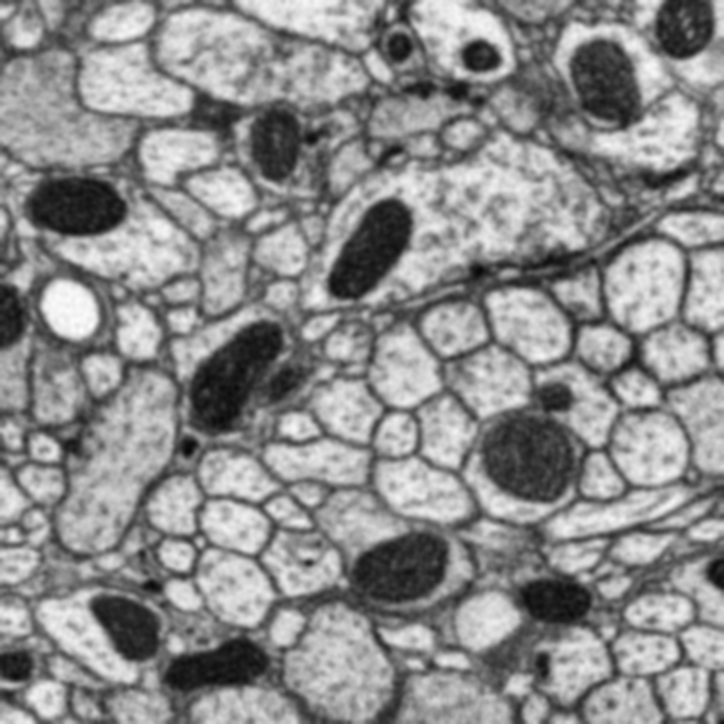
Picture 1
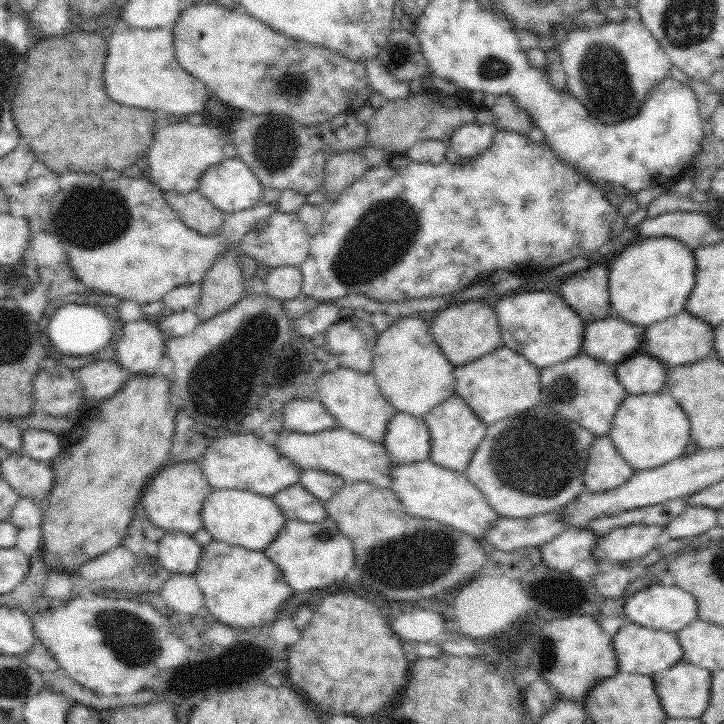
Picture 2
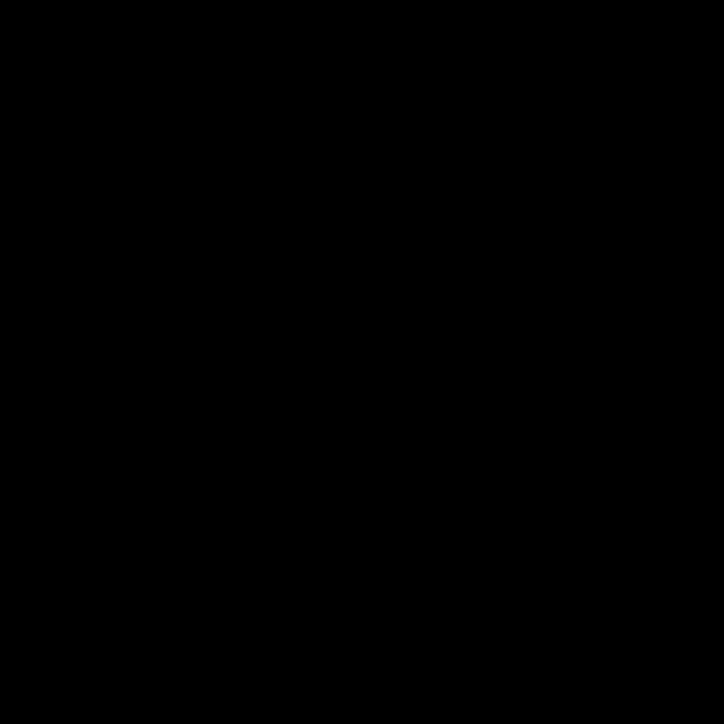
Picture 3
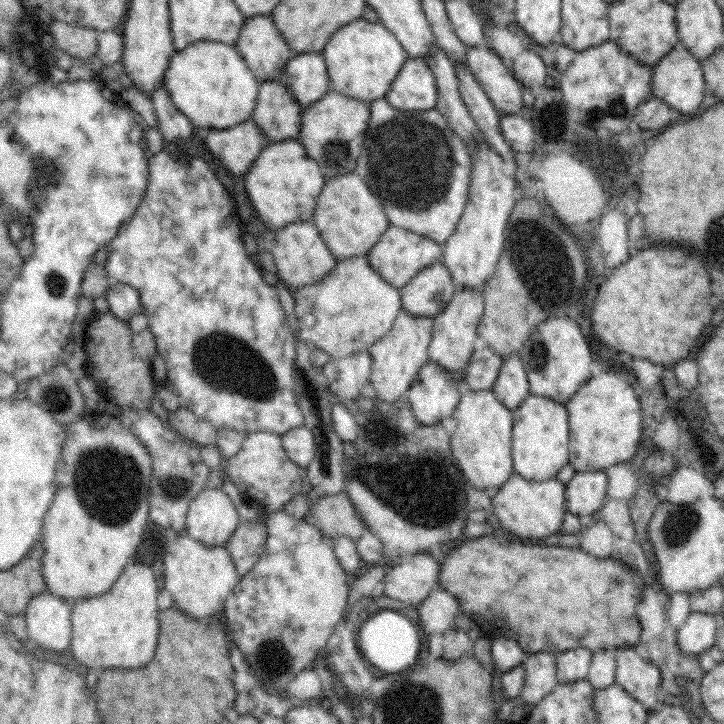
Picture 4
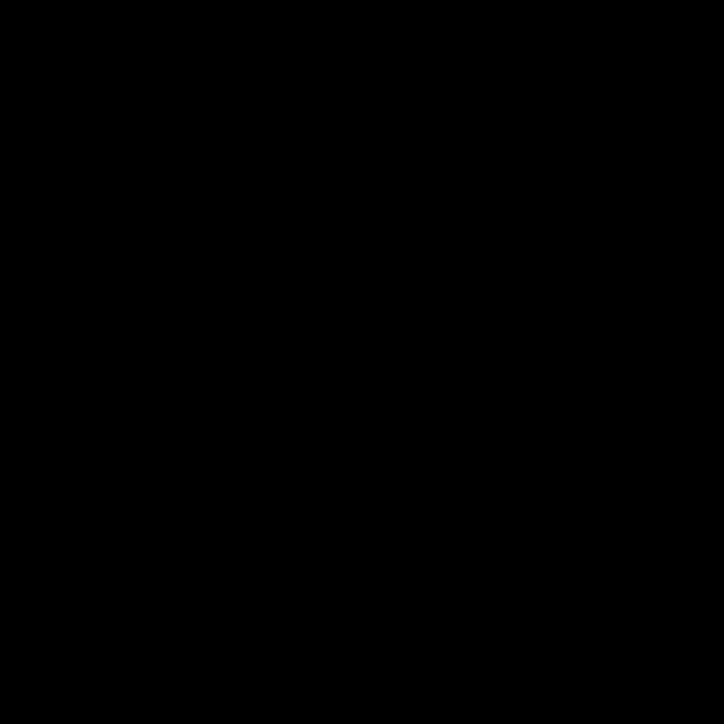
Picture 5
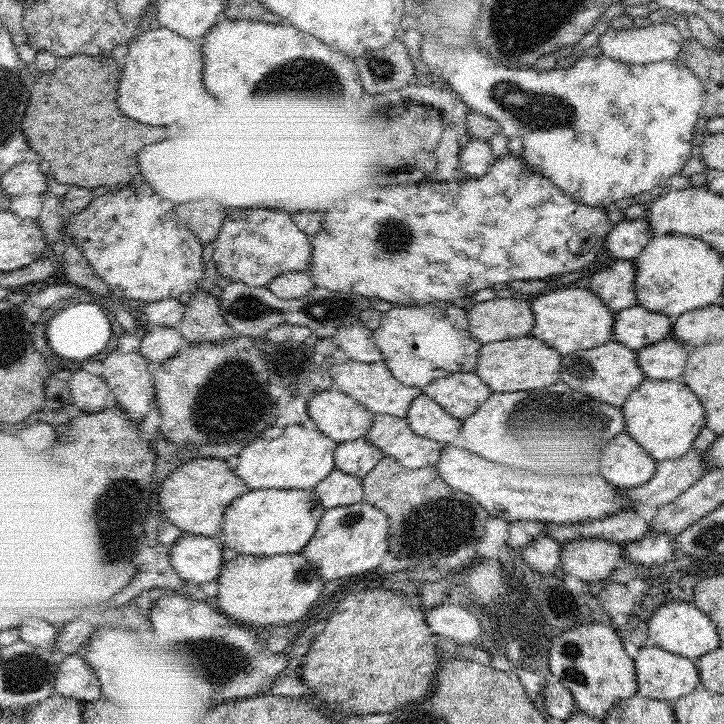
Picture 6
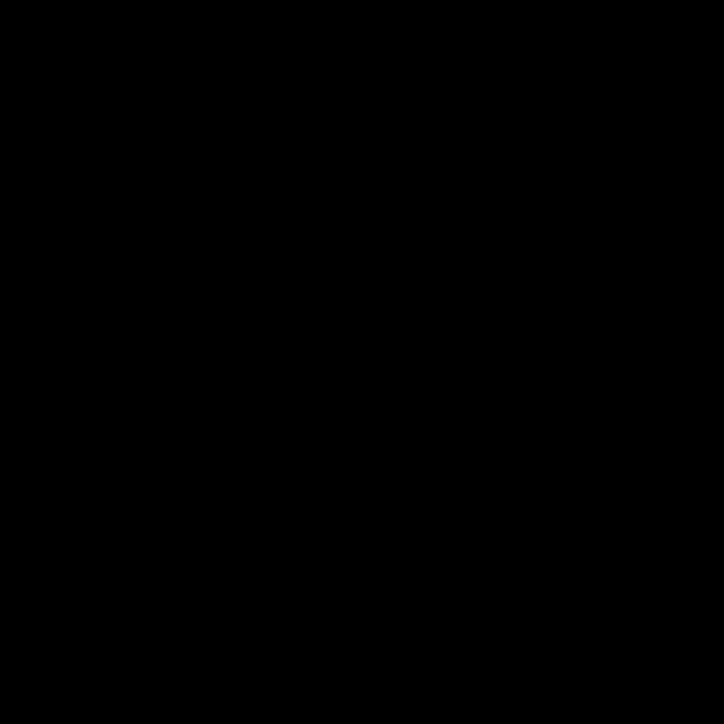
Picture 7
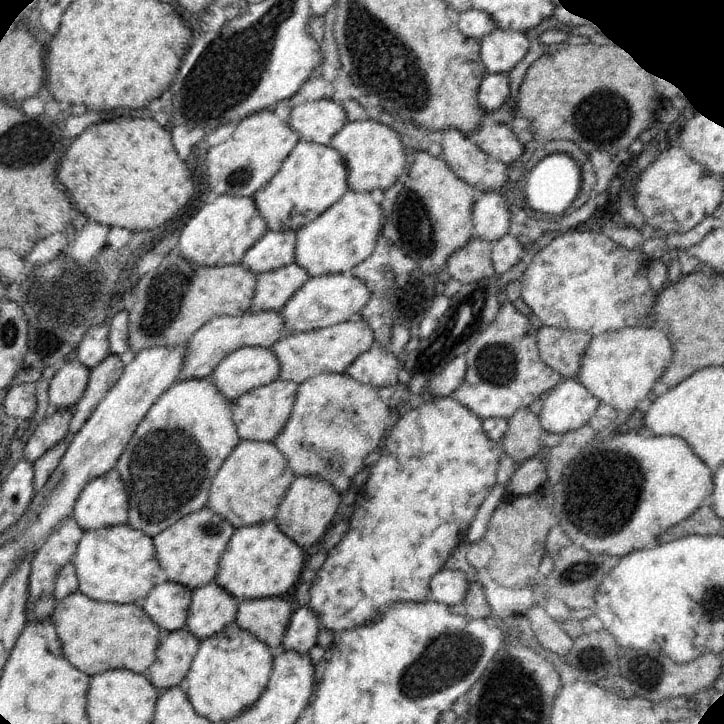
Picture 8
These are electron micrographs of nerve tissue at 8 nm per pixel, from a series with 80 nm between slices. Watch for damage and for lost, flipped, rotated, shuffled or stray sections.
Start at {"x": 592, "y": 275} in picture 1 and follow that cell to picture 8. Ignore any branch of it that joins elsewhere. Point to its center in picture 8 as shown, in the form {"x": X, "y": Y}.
{"x": 266, "y": 619}

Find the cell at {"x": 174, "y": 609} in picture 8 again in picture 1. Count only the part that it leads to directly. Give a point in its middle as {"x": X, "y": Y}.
{"x": 637, "y": 390}

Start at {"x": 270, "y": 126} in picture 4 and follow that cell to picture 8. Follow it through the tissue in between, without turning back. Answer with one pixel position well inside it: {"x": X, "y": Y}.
{"x": 211, "y": 608}

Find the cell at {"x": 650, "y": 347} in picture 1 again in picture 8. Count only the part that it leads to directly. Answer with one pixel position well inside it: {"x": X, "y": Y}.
{"x": 176, "y": 650}

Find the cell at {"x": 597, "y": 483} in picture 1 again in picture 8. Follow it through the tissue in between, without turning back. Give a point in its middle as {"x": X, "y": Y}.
{"x": 103, "y": 503}

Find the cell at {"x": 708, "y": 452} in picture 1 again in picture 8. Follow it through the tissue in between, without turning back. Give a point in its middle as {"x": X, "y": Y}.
{"x": 93, "y": 637}

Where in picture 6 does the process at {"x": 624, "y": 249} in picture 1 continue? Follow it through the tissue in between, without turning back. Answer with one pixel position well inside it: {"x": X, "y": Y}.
{"x": 679, "y": 275}

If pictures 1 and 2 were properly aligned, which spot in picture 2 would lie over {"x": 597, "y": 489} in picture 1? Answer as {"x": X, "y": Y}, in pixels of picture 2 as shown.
{"x": 595, "y": 477}

